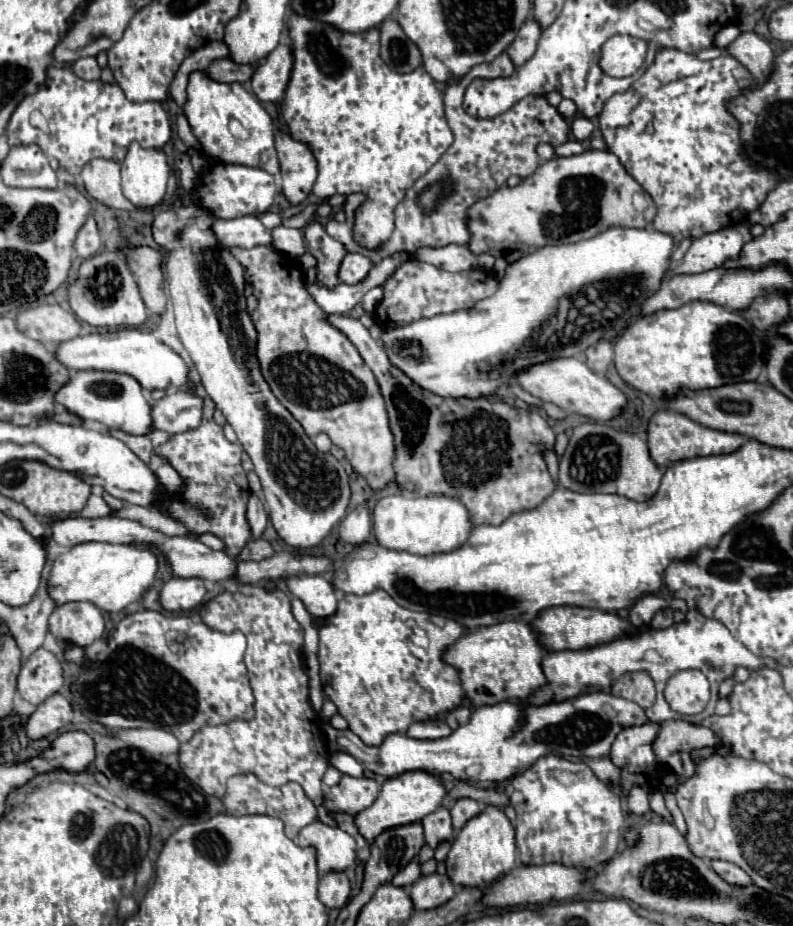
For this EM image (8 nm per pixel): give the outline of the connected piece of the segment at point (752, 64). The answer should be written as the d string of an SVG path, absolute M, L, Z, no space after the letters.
M742 32L726 52L736 58L756 78L756 82L764 82L770 76L774 52L756 32Z

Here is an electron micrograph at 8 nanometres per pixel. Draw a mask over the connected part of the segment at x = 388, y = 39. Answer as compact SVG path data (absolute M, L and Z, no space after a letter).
M392 18L384 20L384 24L380 26L380 46L382 60L400 74L412 72L422 64L420 50L412 40L408 40L400 24Z

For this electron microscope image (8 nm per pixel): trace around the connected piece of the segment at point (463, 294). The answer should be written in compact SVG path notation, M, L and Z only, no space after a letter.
M406 260L398 266L398 270L384 284L384 298L376 306L376 322L380 328L390 328L396 324L410 324L420 318L432 318L438 314L450 314L456 310L468 310L478 300L492 296L498 288L498 280L492 272L486 270L470 270L450 274L432 264L420 260Z

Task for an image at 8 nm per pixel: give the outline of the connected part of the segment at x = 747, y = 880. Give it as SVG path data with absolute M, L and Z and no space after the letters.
M712 860L710 862L712 864L712 870L722 878L722 880L726 880L728 884L732 884L732 886L750 886L752 884L752 878L740 868L740 866L736 866L736 864L732 864L732 862L724 862L724 860Z

